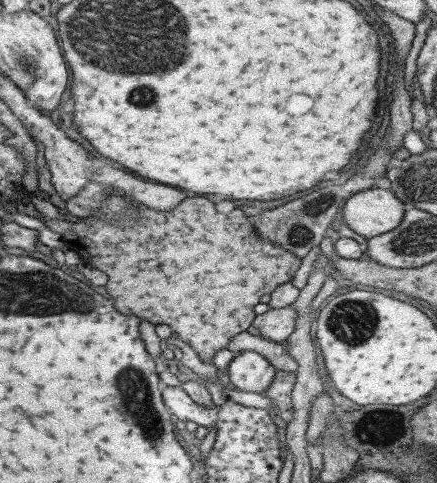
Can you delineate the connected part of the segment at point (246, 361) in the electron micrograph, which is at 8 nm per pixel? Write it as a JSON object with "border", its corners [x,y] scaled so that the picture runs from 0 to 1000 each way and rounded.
{"border":[[[547,727],[517,762],[517,791],[554,812],[600,818],[618,799],[629,762],[597,733]]]}

